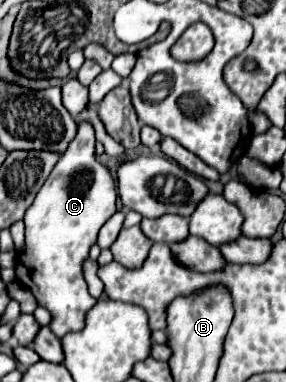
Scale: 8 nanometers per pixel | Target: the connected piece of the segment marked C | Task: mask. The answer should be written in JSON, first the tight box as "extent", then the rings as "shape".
{"extent":[16,120,116,338],"shape":[[[88,120],[80,122],[76,138],[70,142],[64,156],[60,156],[24,216],[26,252],[18,256],[16,276],[18,282],[36,296],[38,306],[44,306],[52,314],[50,330],[58,338],[80,332],[86,326],[86,312],[92,310],[96,300],[88,294],[82,276],[82,260],[88,258],[98,230],[116,212],[116,180],[106,166],[96,162],[94,144],[94,126]]]}

